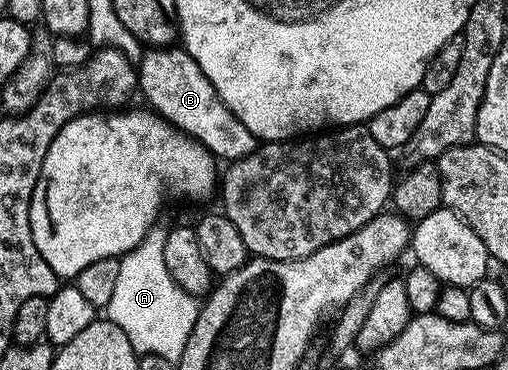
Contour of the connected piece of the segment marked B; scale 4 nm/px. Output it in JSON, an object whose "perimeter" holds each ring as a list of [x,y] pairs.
{"perimeter":[[[173,45],[147,49],[136,62],[136,69],[138,90],[146,97],[145,105],[153,113],[165,118],[175,129],[195,138],[215,159],[243,158],[258,149],[259,139],[248,132],[240,120],[236,120],[228,104],[224,104],[216,88],[212,88],[208,76],[200,72],[200,64],[192,60],[185,48]]]}

